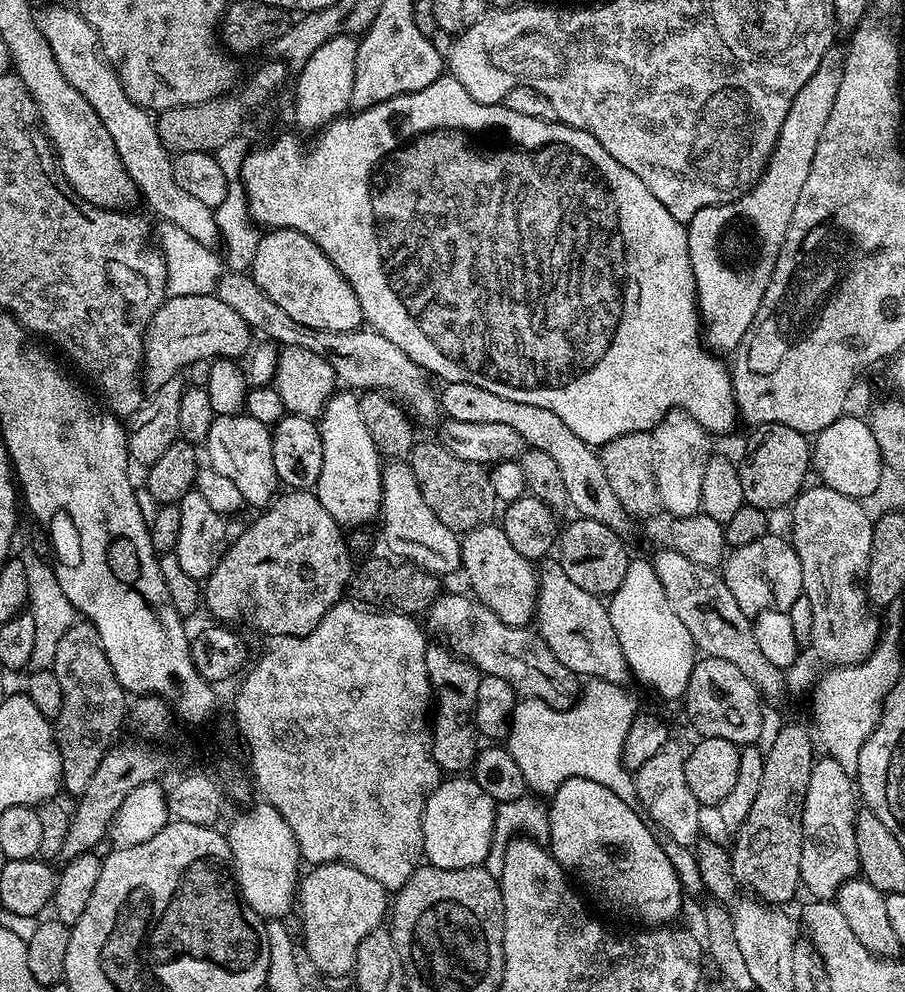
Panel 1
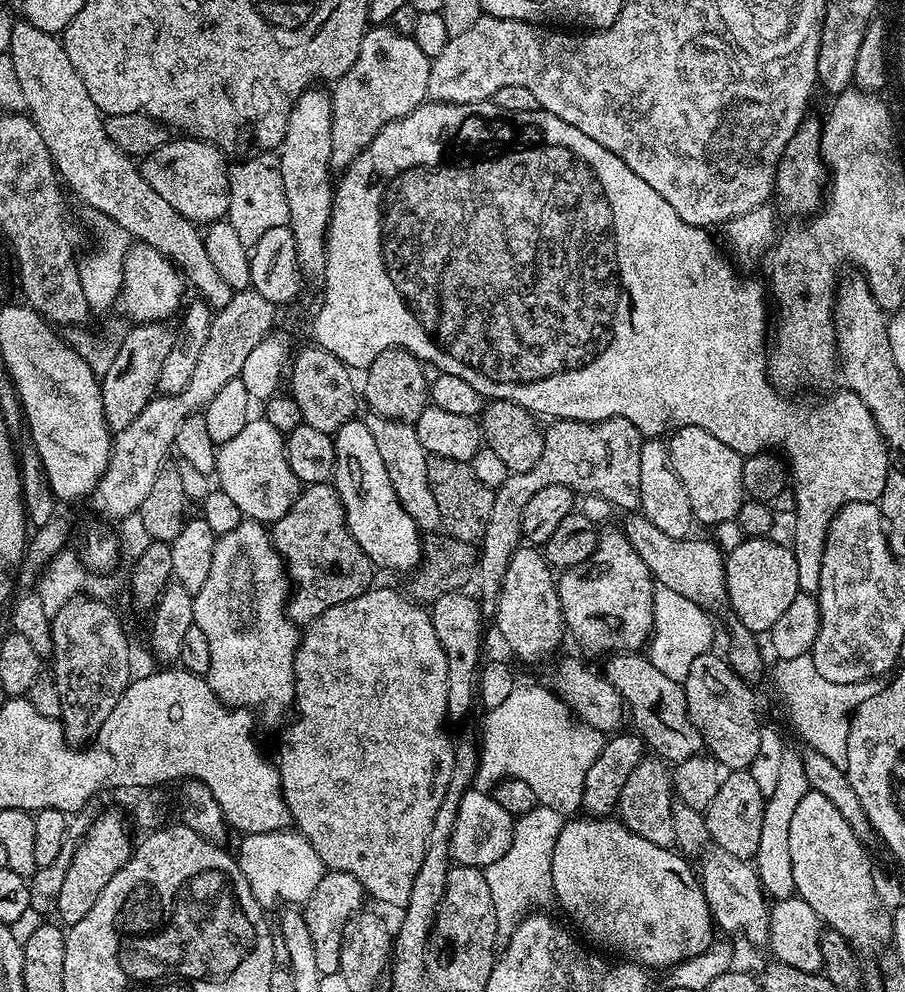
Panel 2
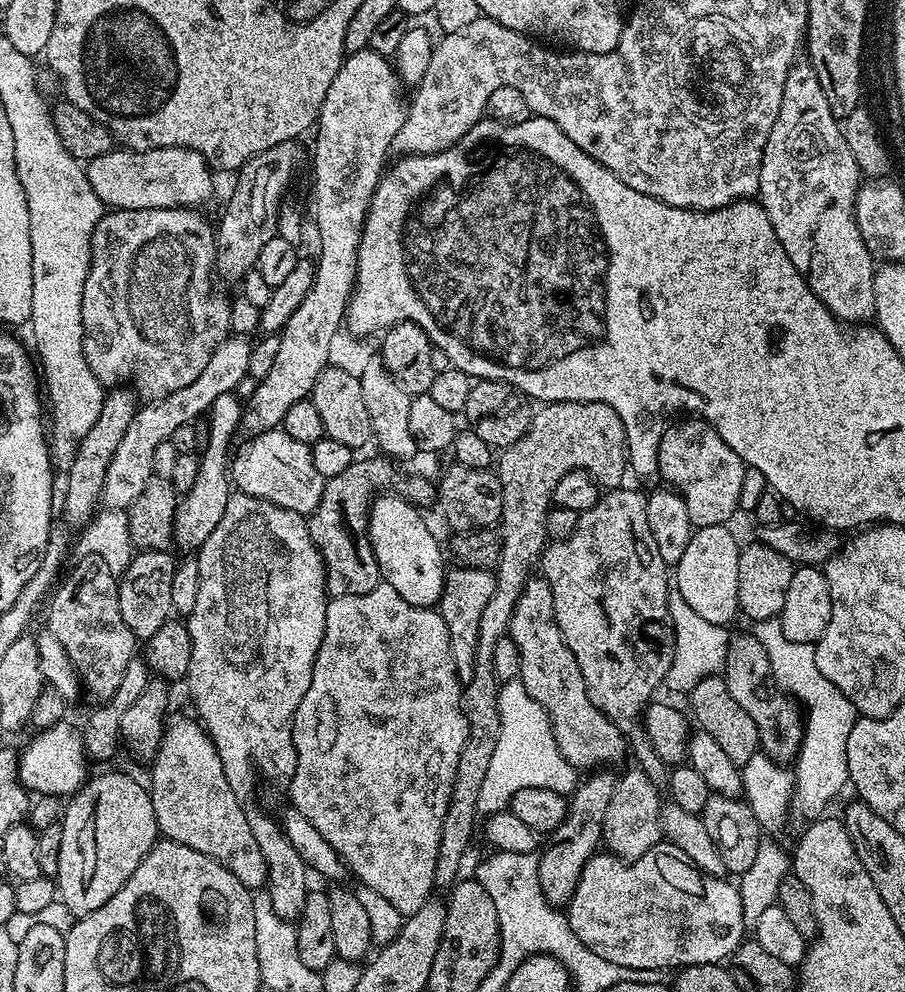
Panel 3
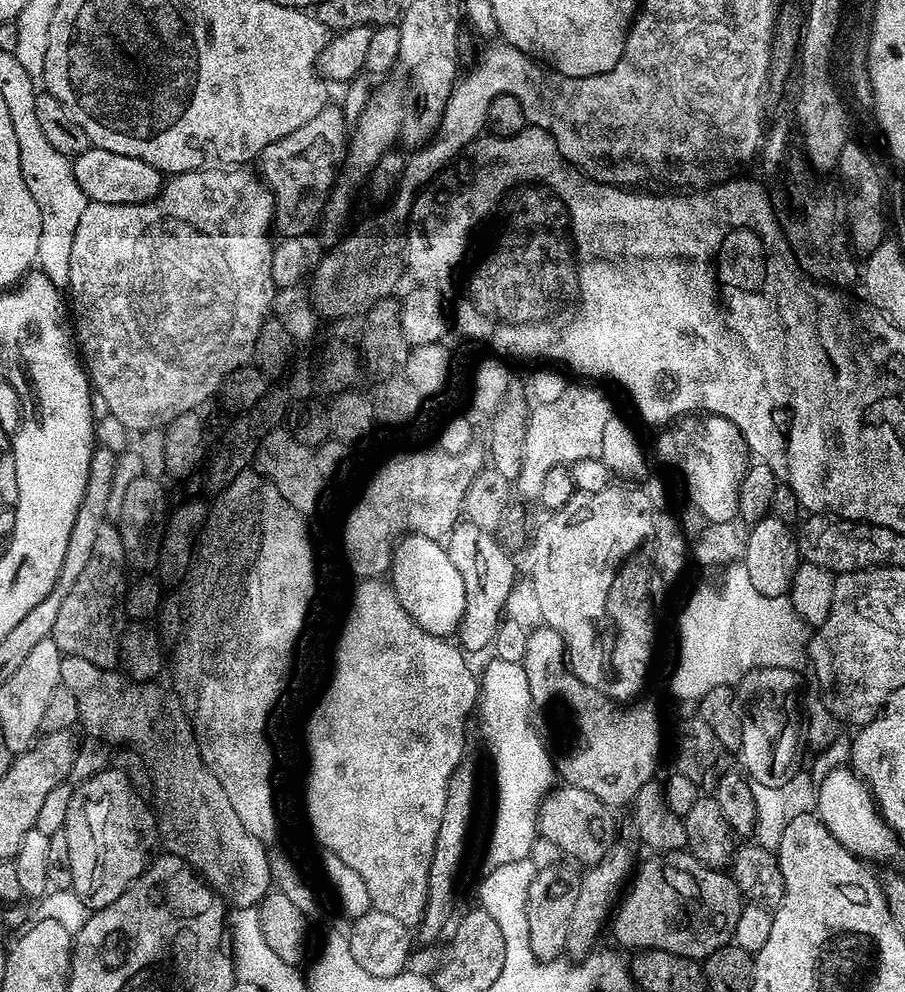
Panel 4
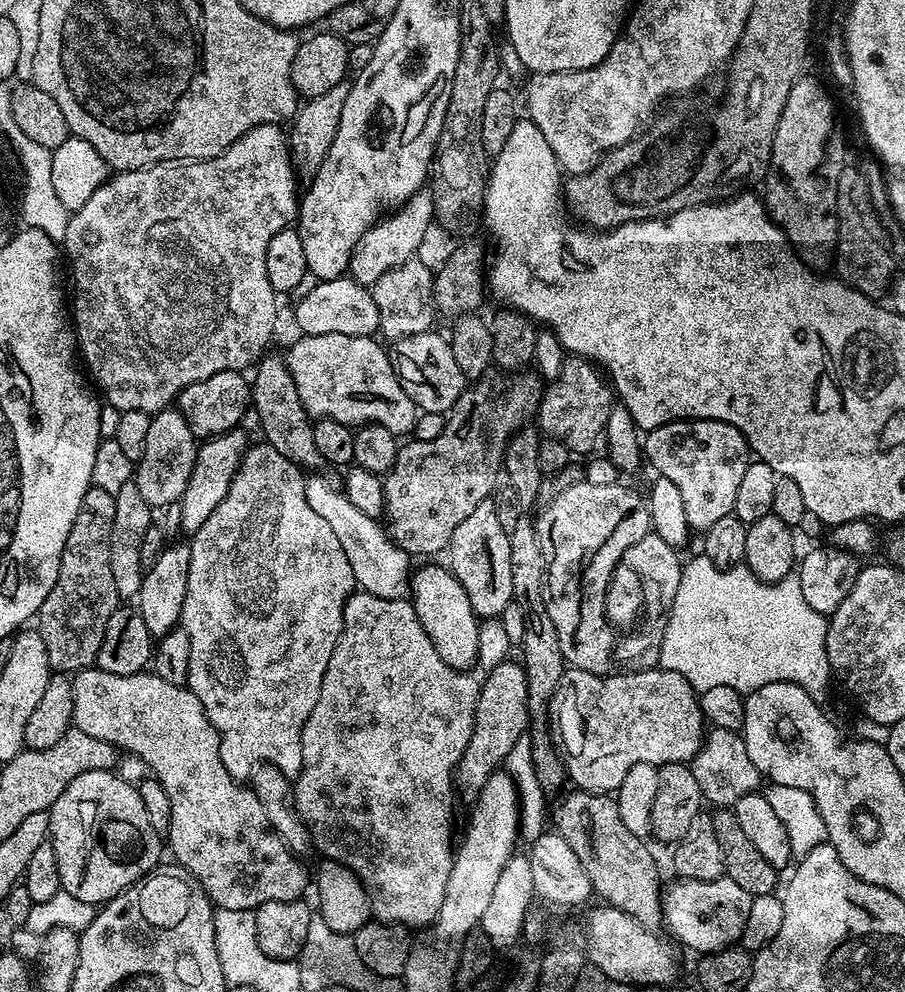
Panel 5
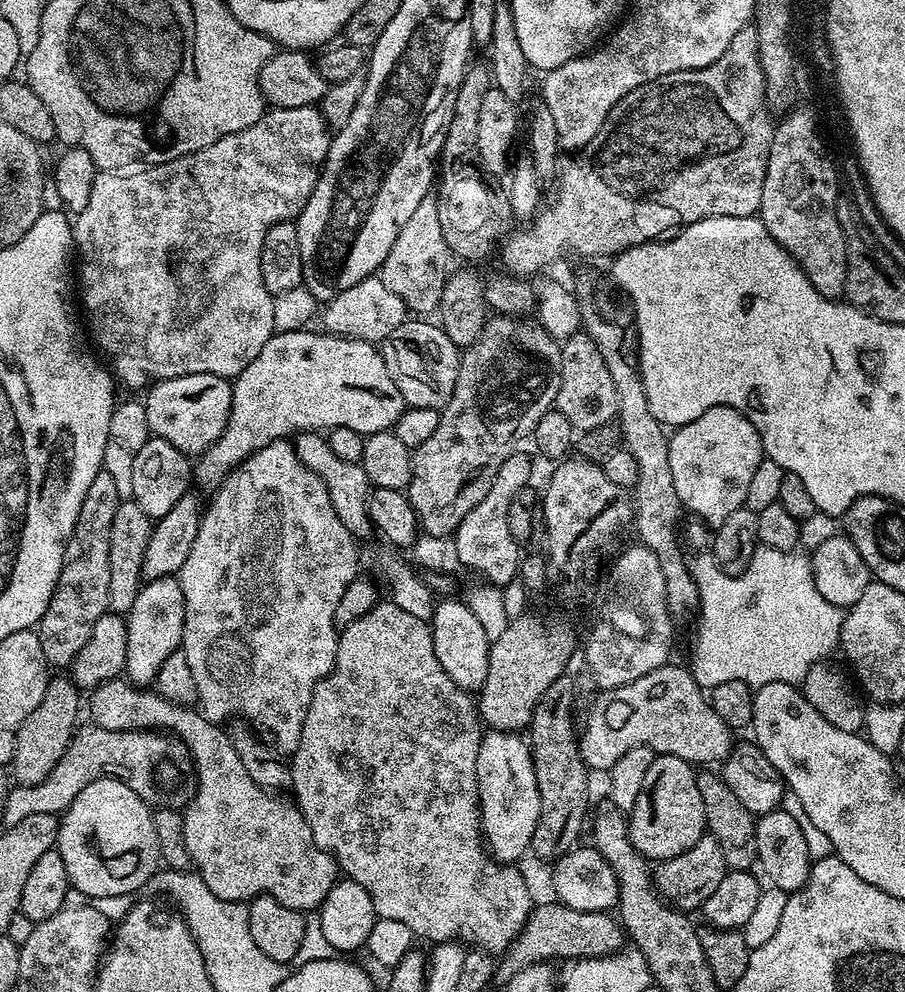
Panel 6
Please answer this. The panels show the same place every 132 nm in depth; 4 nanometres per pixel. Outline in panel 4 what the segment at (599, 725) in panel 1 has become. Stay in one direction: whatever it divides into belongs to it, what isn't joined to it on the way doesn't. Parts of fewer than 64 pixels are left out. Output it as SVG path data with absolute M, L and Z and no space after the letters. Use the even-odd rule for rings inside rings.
M495 658L489 660L479 681L478 716L480 712L484 736L492 747L492 764L496 767L496 809L492 812L492 825L488 828L488 841L480 860L484 870L523 860L529 855L531 842L538 835L534 806L552 791L558 780L553 753L534 723L530 682L526 682L524 665Z

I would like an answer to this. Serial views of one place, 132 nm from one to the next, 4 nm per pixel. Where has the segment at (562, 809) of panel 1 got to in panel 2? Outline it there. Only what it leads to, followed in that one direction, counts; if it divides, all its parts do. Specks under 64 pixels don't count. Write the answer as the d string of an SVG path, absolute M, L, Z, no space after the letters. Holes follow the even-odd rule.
M618 818L580 819L569 819L558 834L558 842L554 842L552 895L561 910L572 916L573 922L594 943L649 970L668 970L707 950L714 941L714 921L693 865L691 868L679 851L646 842L646 838L631 832Z

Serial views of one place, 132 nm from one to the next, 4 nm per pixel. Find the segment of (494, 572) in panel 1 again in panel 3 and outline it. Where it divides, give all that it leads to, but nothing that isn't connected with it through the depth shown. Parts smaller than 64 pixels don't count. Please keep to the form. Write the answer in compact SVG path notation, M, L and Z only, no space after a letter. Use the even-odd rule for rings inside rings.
M533 575L525 582L524 593L518 598L514 614L508 623L508 635L511 636L514 646L518 646L518 658L522 658L518 678L526 686L530 698L534 698L534 702L538 702L538 706L546 710L554 742L558 744L562 758L566 758L566 762L570 762L570 766L577 770L600 770L605 766L616 766L612 764L618 763L626 756L626 741L615 726L590 702L586 694L586 682L582 682L582 670L578 670L578 662L574 654L570 654L562 638L562 630L558 630L558 622L554 618L554 594L550 590L550 582L546 582L543 575Z

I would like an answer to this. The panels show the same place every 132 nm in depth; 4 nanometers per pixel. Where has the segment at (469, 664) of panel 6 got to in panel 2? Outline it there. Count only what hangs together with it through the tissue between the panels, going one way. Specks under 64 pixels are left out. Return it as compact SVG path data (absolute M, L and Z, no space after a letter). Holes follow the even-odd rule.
M354 418L335 432L334 439L331 483L344 507L348 532L377 569L411 573L421 561L422 533L410 514L402 510L402 502L398 502L398 494L394 494L394 486L390 486L390 474L386 474L386 462L382 462L382 454L370 430L363 419Z

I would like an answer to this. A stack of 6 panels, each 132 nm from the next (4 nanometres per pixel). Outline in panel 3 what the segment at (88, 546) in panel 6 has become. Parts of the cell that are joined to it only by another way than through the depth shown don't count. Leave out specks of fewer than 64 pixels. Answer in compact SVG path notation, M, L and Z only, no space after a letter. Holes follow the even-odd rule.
M97 556L86 557L76 565L68 577L63 577L64 585L62 580L47 601L46 631L62 642L62 650L66 650L72 669L80 677L83 691L89 692L94 701L105 702L118 690L126 666L137 655L138 639L126 626L119 610L117 573L110 571L107 562Z

